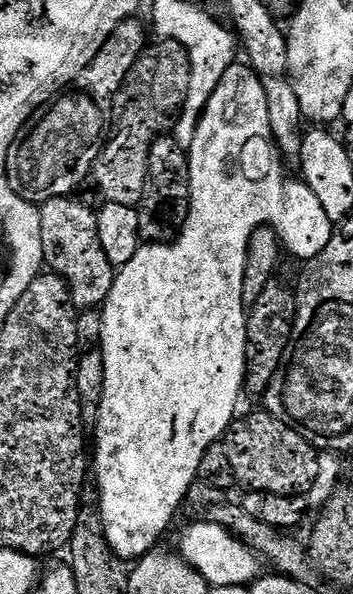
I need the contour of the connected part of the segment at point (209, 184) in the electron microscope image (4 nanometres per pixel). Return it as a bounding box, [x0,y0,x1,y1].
[91,62,335,561]

